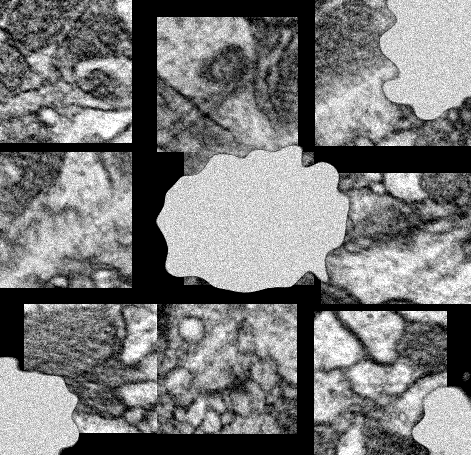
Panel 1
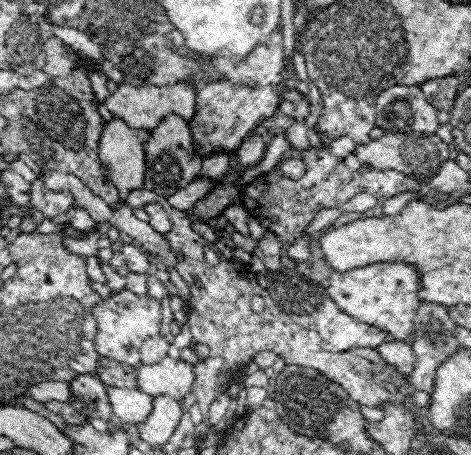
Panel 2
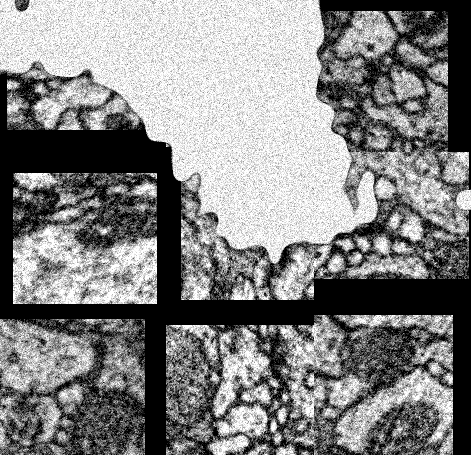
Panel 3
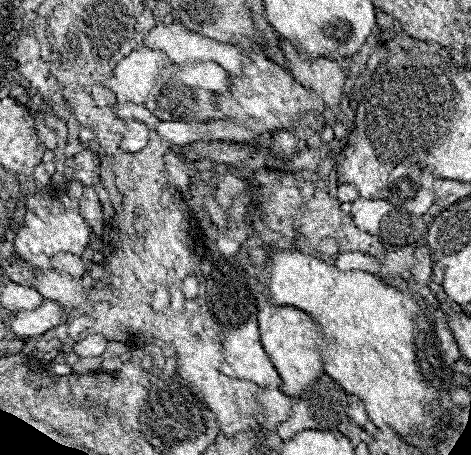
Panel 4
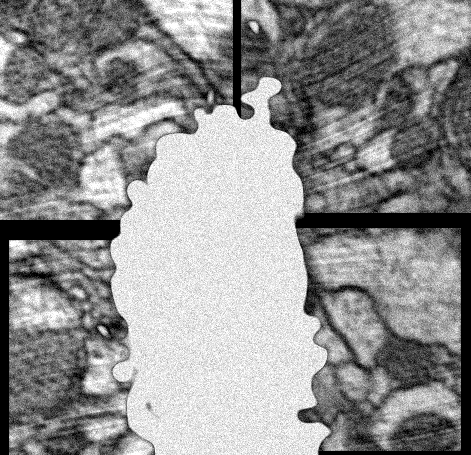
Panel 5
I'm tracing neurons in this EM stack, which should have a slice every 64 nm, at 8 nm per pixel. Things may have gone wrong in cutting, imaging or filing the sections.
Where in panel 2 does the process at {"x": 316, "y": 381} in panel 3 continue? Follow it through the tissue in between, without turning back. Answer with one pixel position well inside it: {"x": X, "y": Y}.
{"x": 401, "y": 355}

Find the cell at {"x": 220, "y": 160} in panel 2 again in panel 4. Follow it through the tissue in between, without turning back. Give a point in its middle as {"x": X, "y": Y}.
{"x": 223, "y": 129}

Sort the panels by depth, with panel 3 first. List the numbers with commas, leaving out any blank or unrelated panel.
3, 1, 5, 4, 2

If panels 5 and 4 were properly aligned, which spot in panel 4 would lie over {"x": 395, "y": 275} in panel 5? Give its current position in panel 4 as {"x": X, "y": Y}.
{"x": 341, "y": 306}

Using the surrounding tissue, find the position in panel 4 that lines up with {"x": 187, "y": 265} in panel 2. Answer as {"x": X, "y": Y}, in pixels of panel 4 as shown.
{"x": 136, "y": 196}

